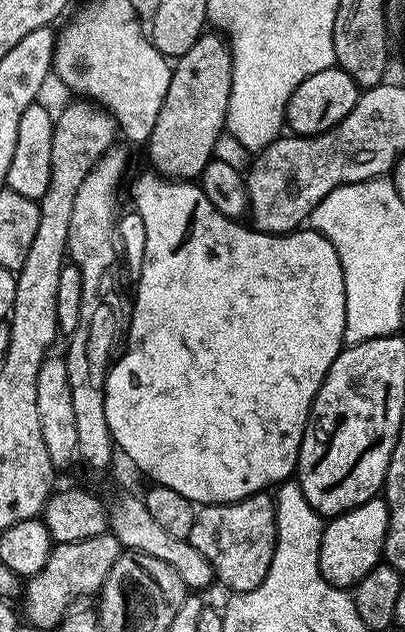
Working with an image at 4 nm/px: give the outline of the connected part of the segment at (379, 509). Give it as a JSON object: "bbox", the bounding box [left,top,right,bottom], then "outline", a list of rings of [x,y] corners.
{"bbox":[319,496,389,590],"outline":[[[384,496],[372,497],[367,503],[355,507],[338,517],[330,517],[324,522],[319,547],[319,571],[327,583],[336,589],[352,590],[360,583],[363,575],[382,564],[385,551],[385,536],[389,526],[389,508]]]}

